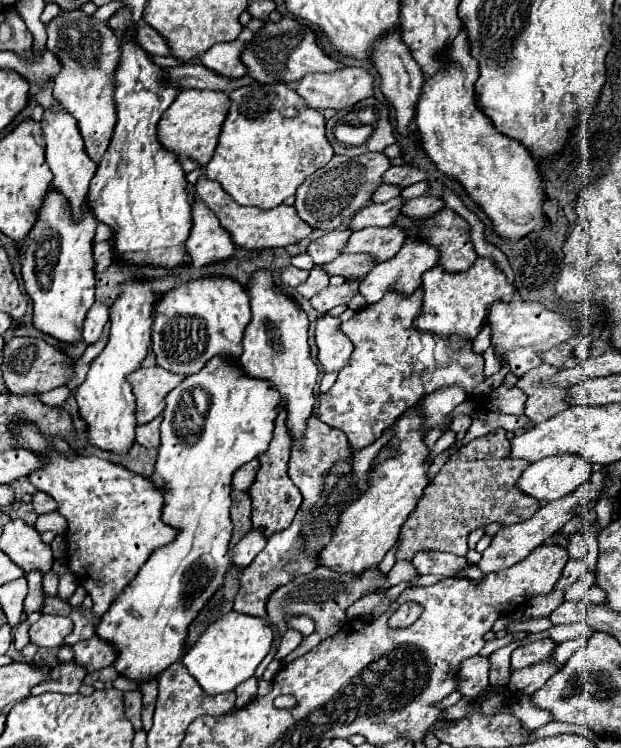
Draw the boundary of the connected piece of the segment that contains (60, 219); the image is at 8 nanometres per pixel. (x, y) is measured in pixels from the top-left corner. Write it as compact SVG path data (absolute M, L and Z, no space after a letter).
M50 191L40 219L28 233L26 241L20 245L20 263L24 289L34 303L32 323L38 331L62 341L78 343L82 339L82 323L88 309L94 305L94 231L98 221L88 211L80 221L72 221L72 211L68 199L58 191Z

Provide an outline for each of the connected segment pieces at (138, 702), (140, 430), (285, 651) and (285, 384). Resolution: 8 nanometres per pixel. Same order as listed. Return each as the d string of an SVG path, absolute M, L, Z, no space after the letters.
M124 693L124 713L126 719L134 725L134 731L142 729L140 709L142 709L142 693Z
M156 417L154 421L150 421L146 425L138 425L136 427L136 441L142 447L158 449L160 447L160 423L162 423L162 417Z
M288 629L286 633L284 633L284 637L282 637L282 641L280 641L280 649L276 651L276 655L274 655L274 659L278 659L278 661L282 661L286 655L290 655L300 643L302 643L302 635L300 633L296 633L296 631L292 631L292 629Z
M258 271L252 277L248 295L252 321L246 327L242 341L244 353L238 363L248 377L260 377L280 393L278 407L286 411L286 425L294 443L304 437L308 417L312 415L316 403L314 385L318 379L318 367L310 359L308 317L290 297L280 293L280 289L272 283L272 275L268 271Z

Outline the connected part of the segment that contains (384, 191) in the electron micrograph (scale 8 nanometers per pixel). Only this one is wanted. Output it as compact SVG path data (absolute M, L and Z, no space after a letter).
M380 185L374 193L372 193L372 203L384 203L388 199L394 199L400 195L402 189L396 189L396 185Z

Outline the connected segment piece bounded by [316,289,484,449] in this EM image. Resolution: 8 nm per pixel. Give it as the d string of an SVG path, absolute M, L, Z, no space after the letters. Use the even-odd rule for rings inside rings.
M420 289L408 297L386 293L382 301L364 307L354 313L352 319L342 323L342 331L350 337L354 351L330 391L320 395L316 413L326 425L340 429L354 449L368 447L380 439L384 429L424 395L450 385L460 385L470 395L470 391L484 379L484 359L482 355L472 353L472 341L460 337L444 341L426 332L418 335L418 331L412 329L412 321L418 313ZM437 341L439 353L435 353Z

